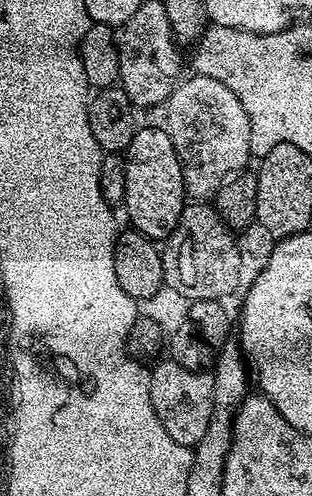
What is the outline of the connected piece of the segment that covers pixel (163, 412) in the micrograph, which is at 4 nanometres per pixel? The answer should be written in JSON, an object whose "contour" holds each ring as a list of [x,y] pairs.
{"contour":[[[173,361],[153,364],[150,376],[150,404],[164,425],[168,437],[180,445],[194,448],[204,437],[214,412],[214,376],[206,371],[189,371]]]}

